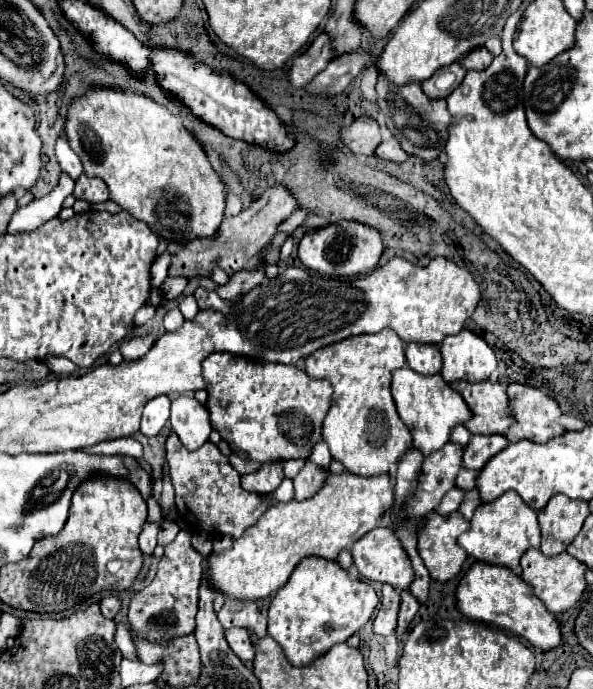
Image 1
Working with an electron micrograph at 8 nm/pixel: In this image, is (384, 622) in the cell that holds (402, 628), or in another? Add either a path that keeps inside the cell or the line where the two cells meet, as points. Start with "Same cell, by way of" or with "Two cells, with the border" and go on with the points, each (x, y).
Two cells, with the border (396, 630), (398, 612), (401, 606), (400, 592)

